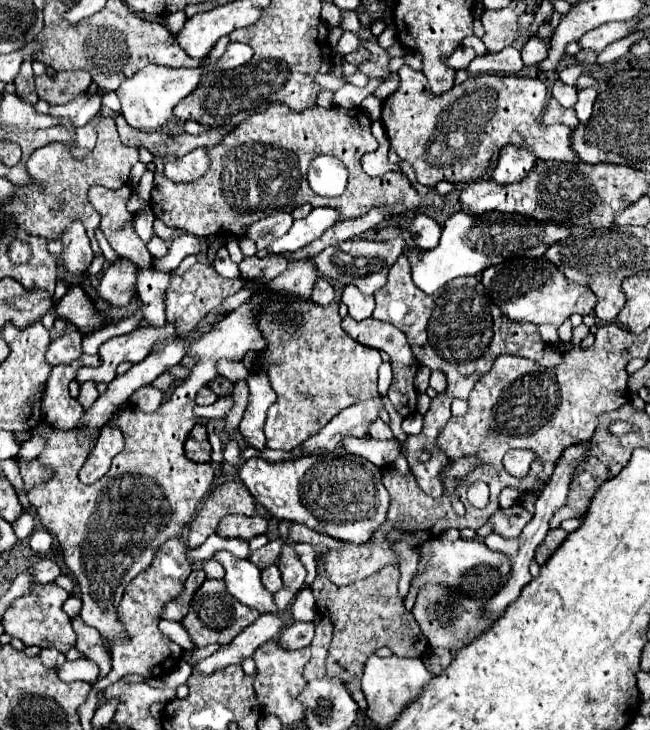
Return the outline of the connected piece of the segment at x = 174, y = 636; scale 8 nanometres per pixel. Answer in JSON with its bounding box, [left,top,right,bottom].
[158,619,193,650]

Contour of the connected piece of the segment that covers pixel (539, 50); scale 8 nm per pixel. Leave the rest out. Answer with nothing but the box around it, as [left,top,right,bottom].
[521,38,551,64]

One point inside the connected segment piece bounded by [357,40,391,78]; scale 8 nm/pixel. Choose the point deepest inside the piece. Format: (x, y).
(376, 67)

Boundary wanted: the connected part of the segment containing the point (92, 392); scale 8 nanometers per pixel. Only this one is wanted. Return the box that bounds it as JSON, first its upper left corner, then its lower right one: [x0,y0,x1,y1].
[77,382,99,408]

